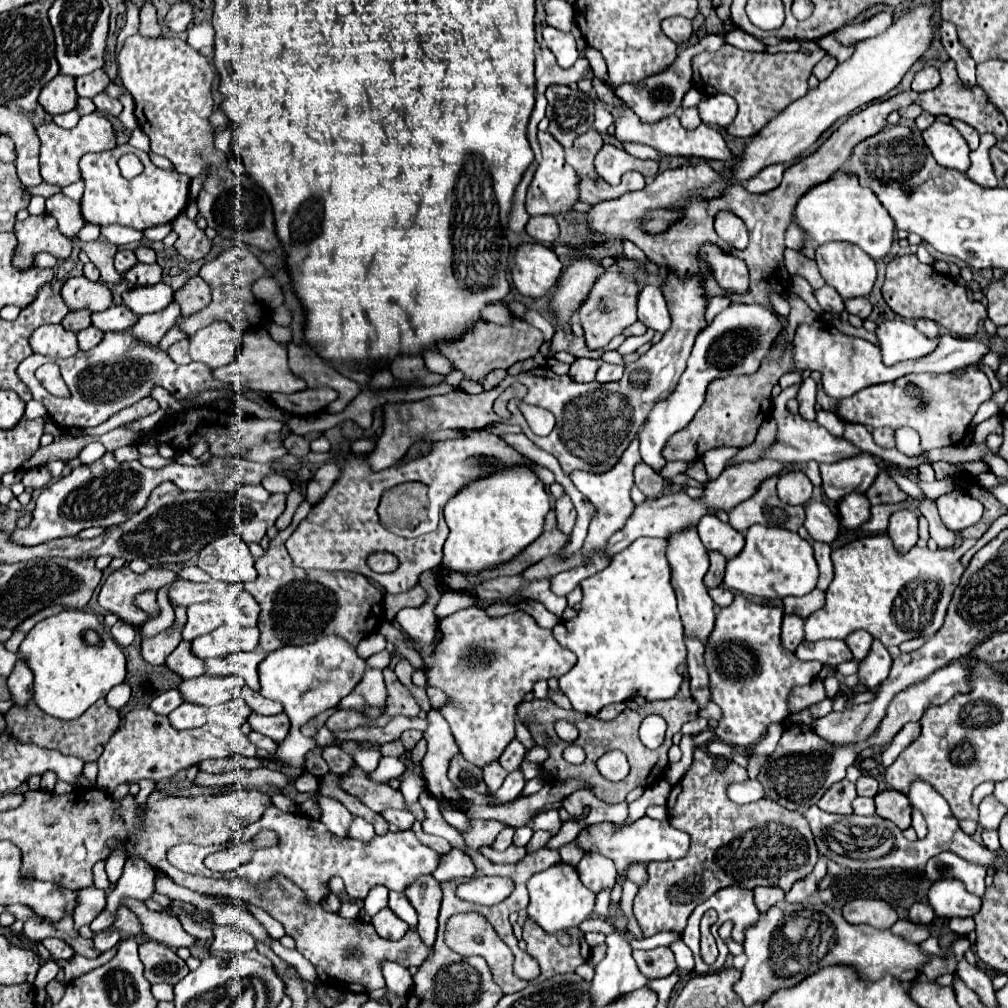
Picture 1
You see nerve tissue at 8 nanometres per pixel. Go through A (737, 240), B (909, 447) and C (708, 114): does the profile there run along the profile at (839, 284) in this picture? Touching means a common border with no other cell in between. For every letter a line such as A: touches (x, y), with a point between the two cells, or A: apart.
A: apart
B: apart
C: apart

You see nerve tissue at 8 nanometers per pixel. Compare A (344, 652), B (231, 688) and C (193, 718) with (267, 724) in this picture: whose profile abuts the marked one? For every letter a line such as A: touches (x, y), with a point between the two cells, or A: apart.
A: touches (288, 719)
B: apart
C: apart

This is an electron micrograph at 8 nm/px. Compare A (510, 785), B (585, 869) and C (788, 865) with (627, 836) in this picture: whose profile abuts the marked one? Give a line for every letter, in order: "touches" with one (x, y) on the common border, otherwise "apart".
A: apart
B: touches (606, 857)
C: touches (687, 849)

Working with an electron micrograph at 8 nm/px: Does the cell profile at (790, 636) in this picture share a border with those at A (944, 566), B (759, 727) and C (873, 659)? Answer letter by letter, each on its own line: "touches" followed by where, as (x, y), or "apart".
A: touches (803, 629)
B: touches (780, 636)
C: apart

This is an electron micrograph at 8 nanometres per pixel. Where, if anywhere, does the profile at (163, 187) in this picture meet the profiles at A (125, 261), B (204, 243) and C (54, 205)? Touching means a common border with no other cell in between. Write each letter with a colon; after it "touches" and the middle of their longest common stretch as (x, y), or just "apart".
A: apart
B: touches (177, 217)
C: touches (81, 211)

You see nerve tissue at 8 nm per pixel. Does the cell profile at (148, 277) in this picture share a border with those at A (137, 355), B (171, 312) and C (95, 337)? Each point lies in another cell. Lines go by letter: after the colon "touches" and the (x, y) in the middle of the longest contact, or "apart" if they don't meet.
A: apart
B: apart
C: apart

